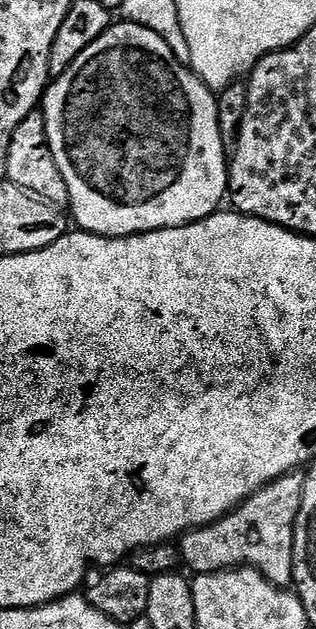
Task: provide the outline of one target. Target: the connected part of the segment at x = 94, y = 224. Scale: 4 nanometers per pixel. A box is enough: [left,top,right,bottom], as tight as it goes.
[42,23,230,237]

